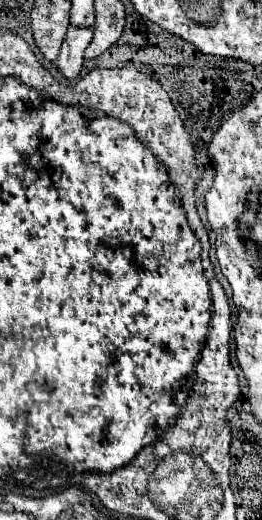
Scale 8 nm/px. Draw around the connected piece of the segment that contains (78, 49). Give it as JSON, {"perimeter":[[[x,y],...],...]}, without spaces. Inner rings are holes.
{"perimeter":[[[80,27],[68,29],[60,55],[56,59],[56,67],[66,79],[78,77],[84,61],[82,55],[84,55],[84,49],[90,45],[90,41],[92,41],[92,29],[80,29]]]}

